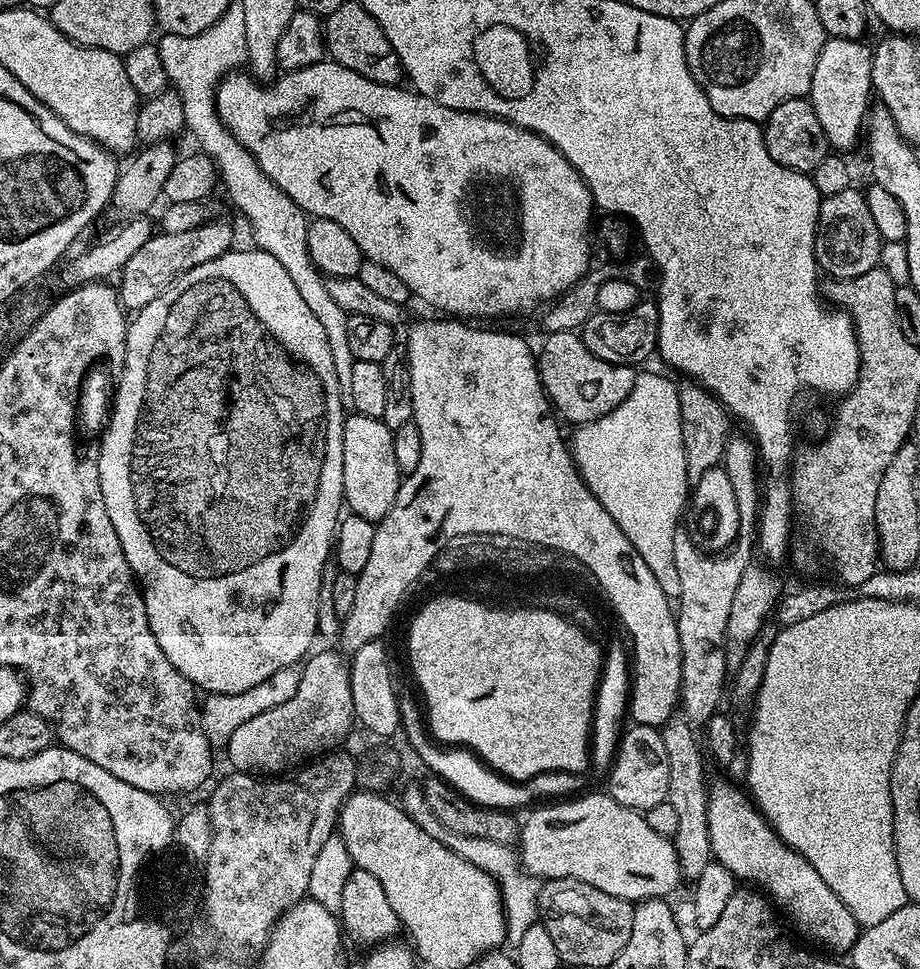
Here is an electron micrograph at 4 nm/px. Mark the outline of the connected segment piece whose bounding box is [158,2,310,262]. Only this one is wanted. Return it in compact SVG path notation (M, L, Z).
M234 2L222 14L222 18L218 18L218 22L214 22L214 26L202 30L202 34L193 36L164 34L159 38L161 40L158 40L158 47L164 73L168 76L171 91L176 92L178 98L182 98L182 114L187 135L196 136L196 144L200 147L197 149L216 163L219 183L228 191L233 206L248 219L248 224L252 227L251 243L260 251L273 256L277 262L278 258L280 258L280 262L284 261L282 248L286 246L286 242L298 242L302 248L302 254L308 253L309 217L287 194L278 190L278 186L274 186L274 182L270 182L270 178L266 178L266 174L262 174L262 170L258 166L258 162L254 162L250 150L246 150L246 146L242 146L242 142L238 142L238 138L234 138L232 131L220 121L220 115L216 109L216 87L229 72L237 71L248 59L246 54L246 10L242 10L239 2Z

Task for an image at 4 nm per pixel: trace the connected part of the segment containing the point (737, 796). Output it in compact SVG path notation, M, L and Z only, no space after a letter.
M713 783L708 789L706 822L710 832L712 860L717 864L726 866L726 870L730 870L730 874L736 877L737 881L744 883L745 880L748 883L745 885L755 886L759 889L781 913L784 911L792 919L793 926L806 939L821 944L825 948L821 948L825 953L851 953L854 942L862 931L860 924L854 918L854 914L850 914L850 910L846 910L842 898L838 898L838 894L834 894L834 890L830 890L830 886L826 886L822 874L818 874L818 870L814 870L814 866L810 866L810 862L806 862L806 858L802 858L802 854L798 854L793 848L786 846L786 842L782 842L779 834L769 826L768 819L752 803L747 791L743 787L735 788L737 786L735 783L727 783L716 785Z

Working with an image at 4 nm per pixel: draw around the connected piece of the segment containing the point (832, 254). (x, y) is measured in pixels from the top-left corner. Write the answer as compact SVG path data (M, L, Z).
M853 186L841 190L838 194L830 194L820 201L818 218L816 219L816 263L821 273L834 280L858 278L858 274L866 274L866 270L877 267L880 263L880 247L882 241L878 234L878 226L874 226L874 218L870 214L870 206L866 206L864 192Z

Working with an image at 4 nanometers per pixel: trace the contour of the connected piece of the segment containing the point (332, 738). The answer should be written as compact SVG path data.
M313 651L302 664L302 682L298 682L298 690L294 690L294 698L274 706L270 710L262 710L250 718L250 722L242 722L234 734L230 734L226 751L231 767L237 772L253 774L284 774L329 750L336 750L348 736L354 725L352 711L352 695L350 694L349 661L340 659L335 651Z

